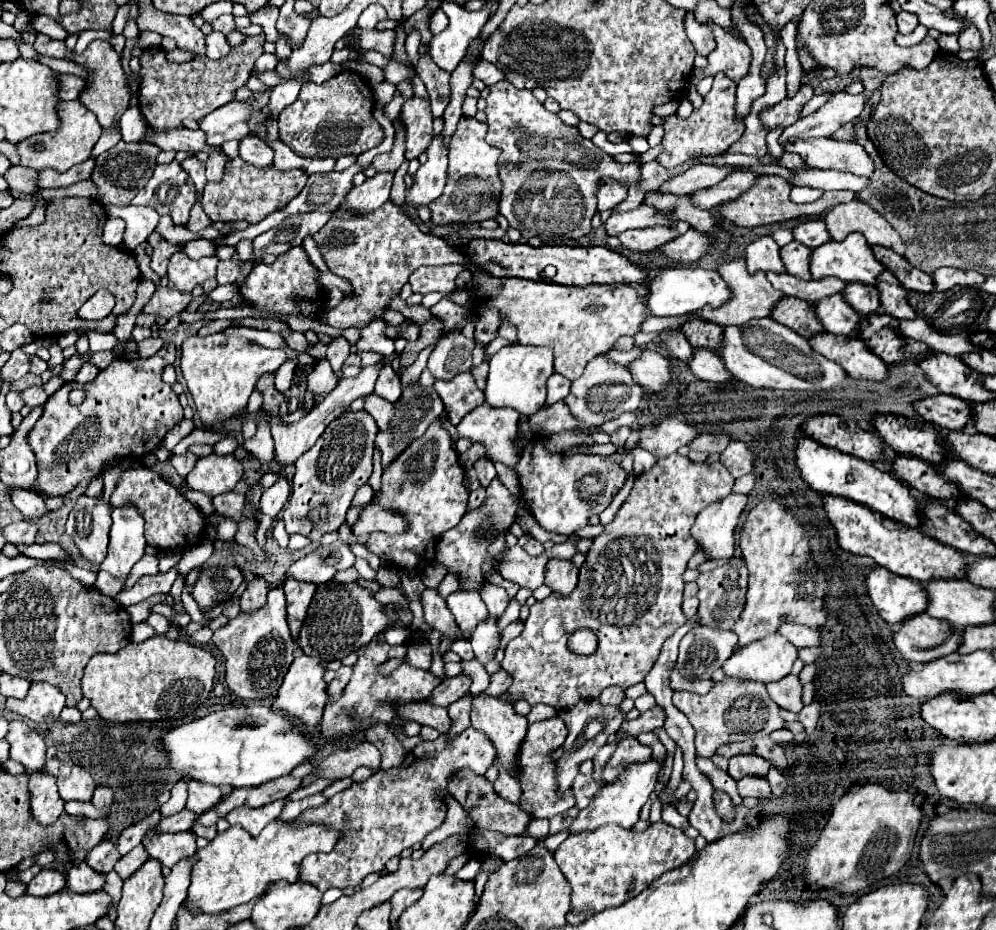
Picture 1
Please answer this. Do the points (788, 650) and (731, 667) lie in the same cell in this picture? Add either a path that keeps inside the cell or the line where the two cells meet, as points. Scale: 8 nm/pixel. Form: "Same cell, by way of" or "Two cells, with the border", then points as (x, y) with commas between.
Same cell, by way of (759, 660)

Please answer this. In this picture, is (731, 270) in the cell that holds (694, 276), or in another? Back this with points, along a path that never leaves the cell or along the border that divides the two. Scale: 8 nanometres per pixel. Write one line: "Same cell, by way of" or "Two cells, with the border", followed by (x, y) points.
Two cells, with the border (694, 316), (702, 311), (702, 309), (705, 309), (706, 305), (710, 305), (712, 309), (717, 309), (732, 299), (731, 289), (717, 271)

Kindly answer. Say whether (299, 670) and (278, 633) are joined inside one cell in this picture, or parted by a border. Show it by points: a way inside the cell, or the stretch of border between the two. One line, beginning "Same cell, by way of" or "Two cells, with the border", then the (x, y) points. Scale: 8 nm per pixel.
Two cells, with the border (271, 702), (278, 696), (278, 691), (284, 682), (284, 677), (298, 652)

